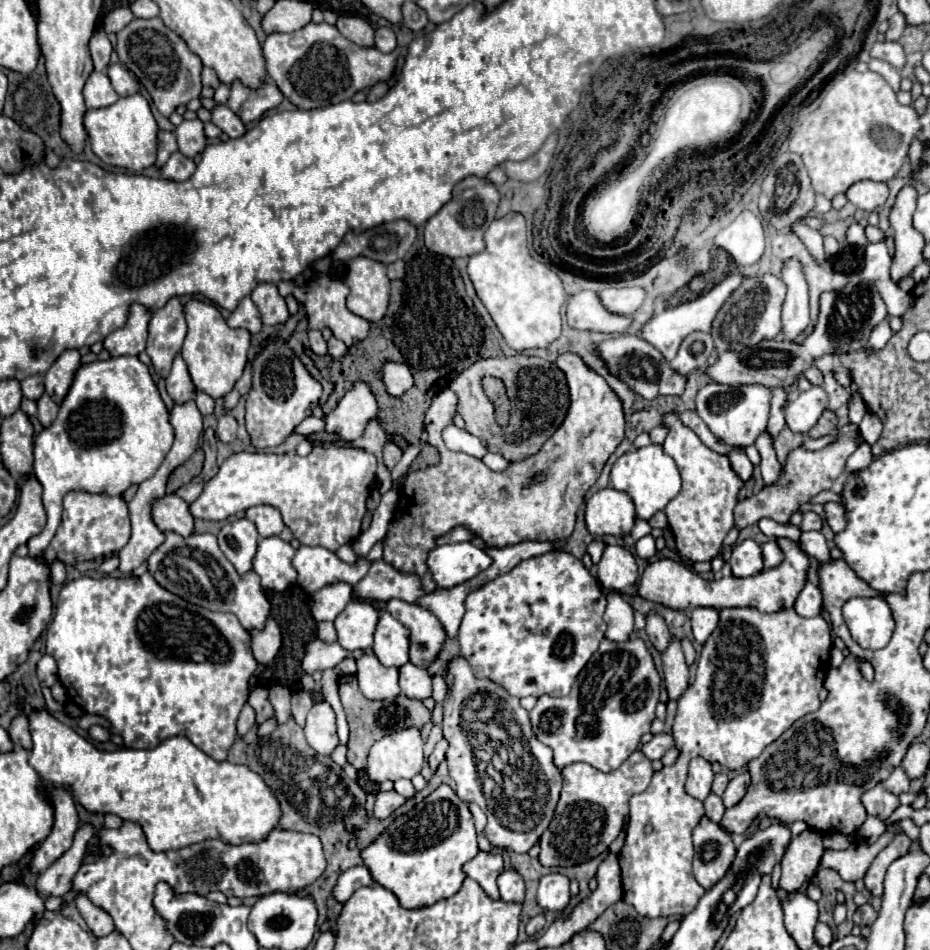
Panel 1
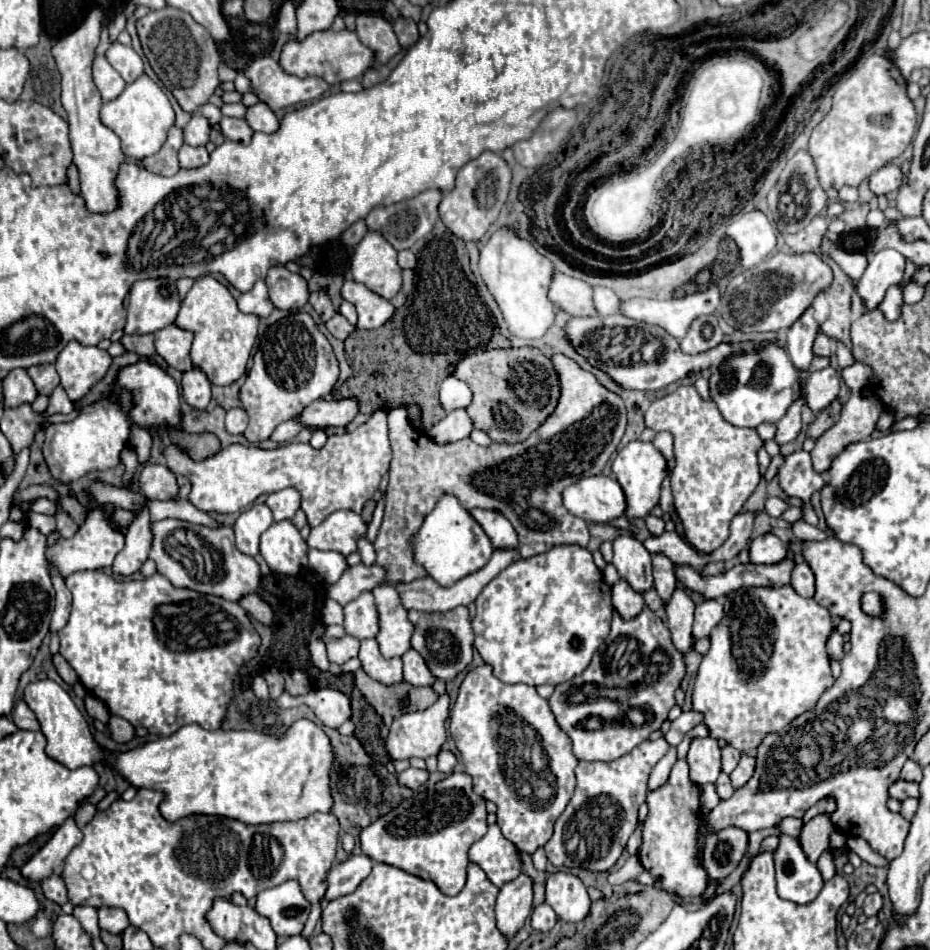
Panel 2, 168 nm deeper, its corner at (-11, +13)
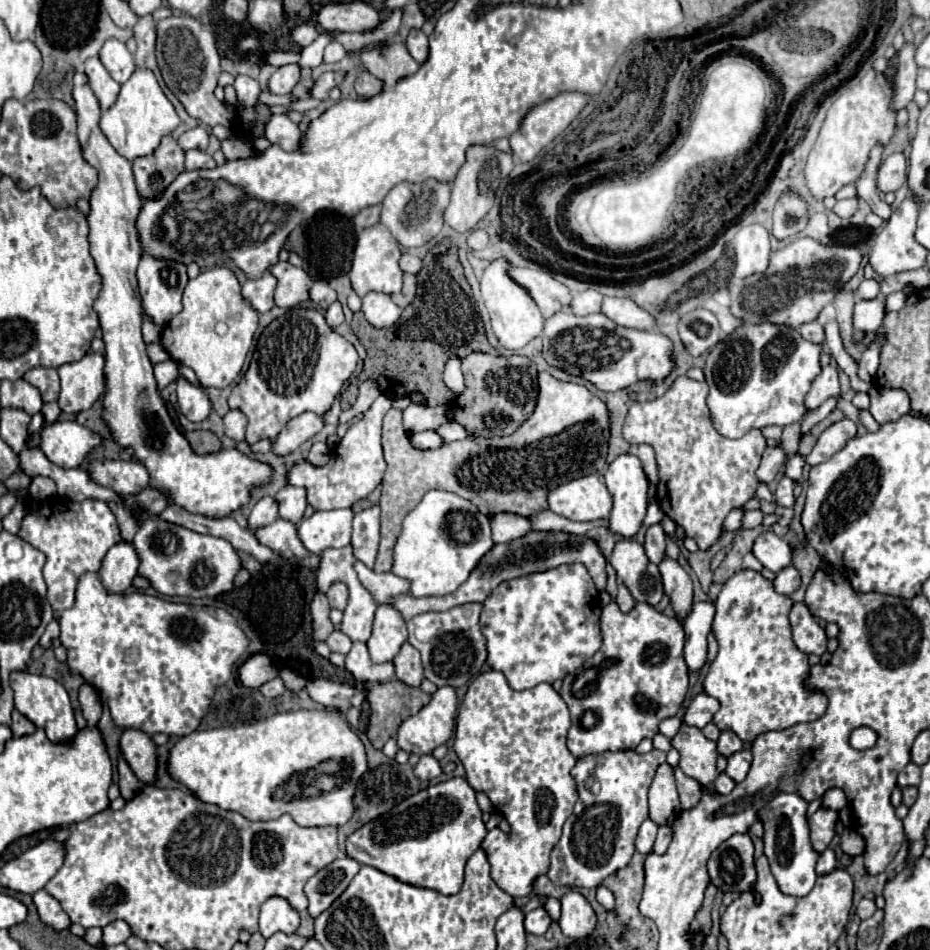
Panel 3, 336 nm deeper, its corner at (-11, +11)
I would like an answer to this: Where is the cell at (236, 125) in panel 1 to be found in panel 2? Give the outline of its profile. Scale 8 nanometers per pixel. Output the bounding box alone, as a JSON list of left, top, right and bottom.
[247,103,279,133]

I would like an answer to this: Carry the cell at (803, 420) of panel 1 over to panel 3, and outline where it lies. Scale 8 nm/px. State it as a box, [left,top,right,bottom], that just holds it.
[805,365,839,409]

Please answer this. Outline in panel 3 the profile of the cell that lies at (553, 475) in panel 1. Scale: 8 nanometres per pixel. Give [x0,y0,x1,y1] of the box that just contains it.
[375,373,611,573]

